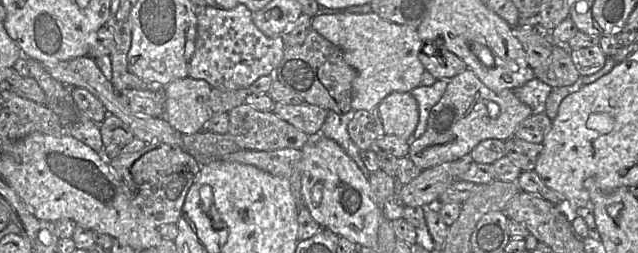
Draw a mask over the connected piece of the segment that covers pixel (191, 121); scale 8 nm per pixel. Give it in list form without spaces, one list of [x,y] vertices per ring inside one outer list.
[[[190,76],[175,79],[164,90],[164,118],[181,134],[203,130],[211,117],[209,97],[212,86]]]

